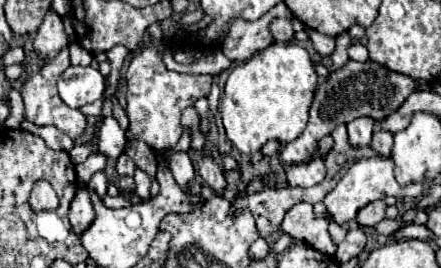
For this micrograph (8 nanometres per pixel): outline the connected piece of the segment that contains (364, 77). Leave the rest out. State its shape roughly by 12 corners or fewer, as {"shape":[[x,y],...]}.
{"shape":[[349,61],[317,87],[307,127],[283,145],[305,161],[341,121],[397,111],[417,83]]}

